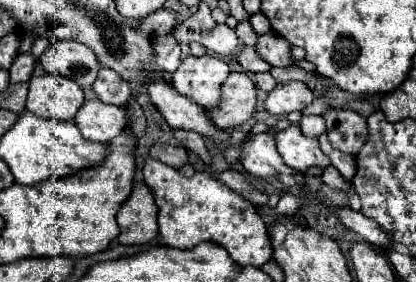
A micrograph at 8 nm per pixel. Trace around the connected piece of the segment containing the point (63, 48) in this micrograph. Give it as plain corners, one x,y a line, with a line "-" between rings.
55,41
41,57
41,63
45,71
69,77
83,89
93,87
99,73
99,61
95,59
95,53
75,41

